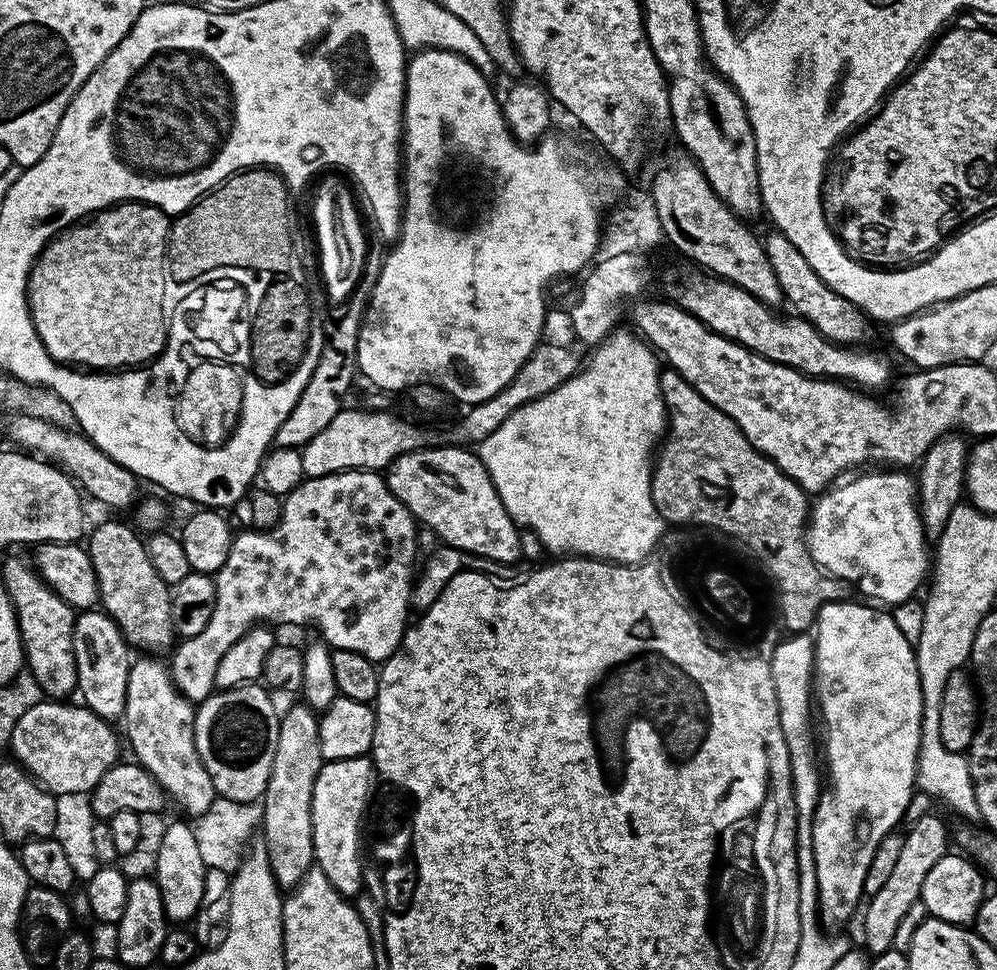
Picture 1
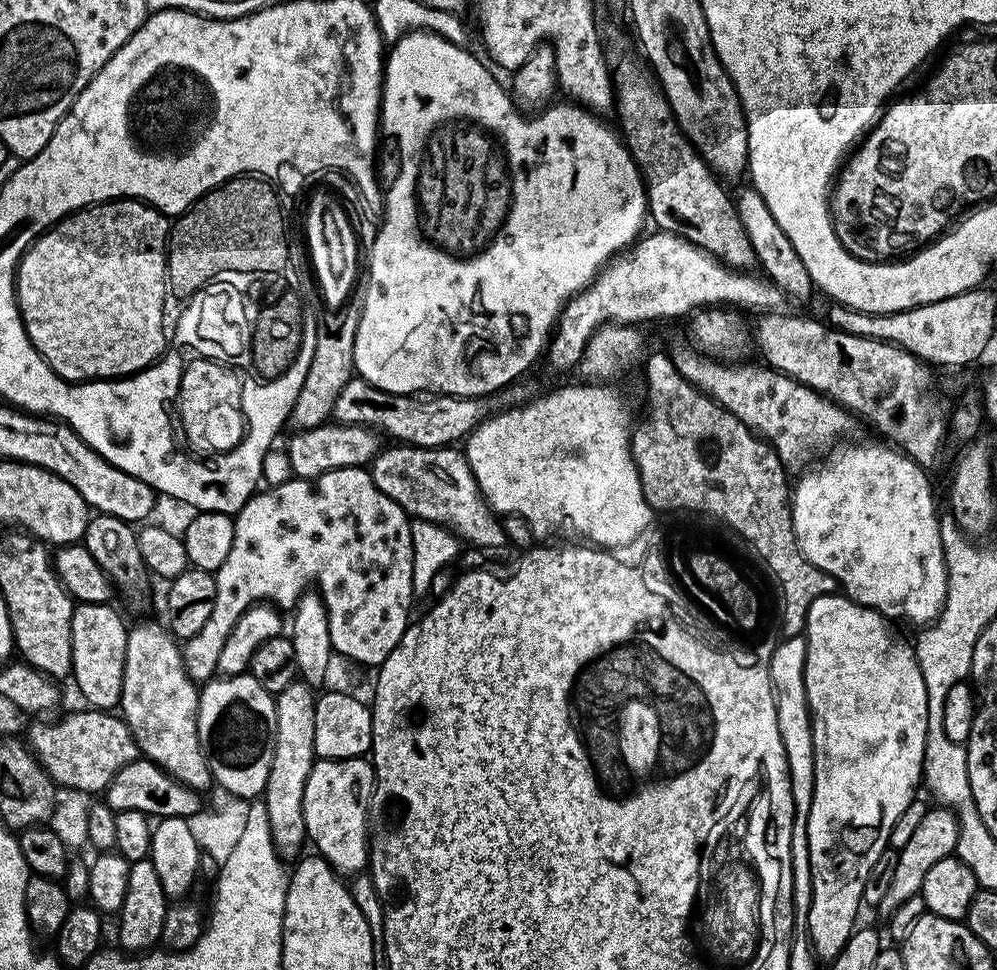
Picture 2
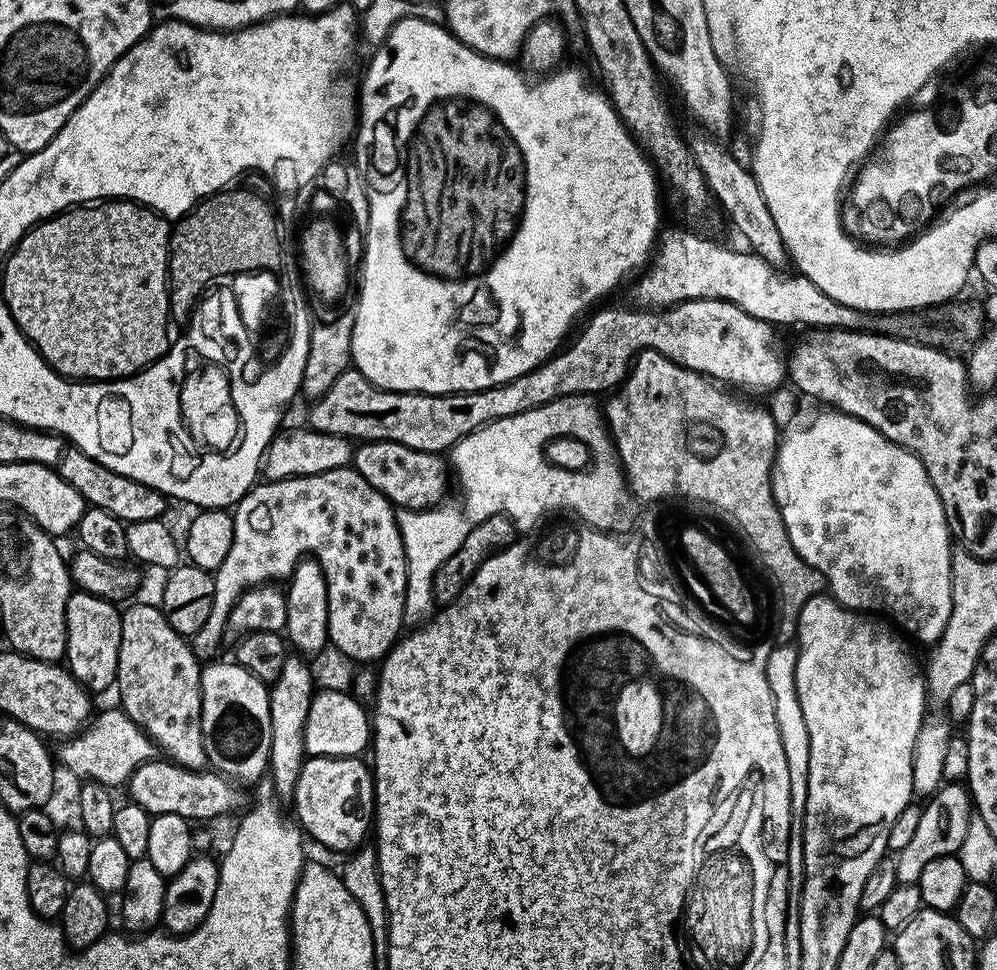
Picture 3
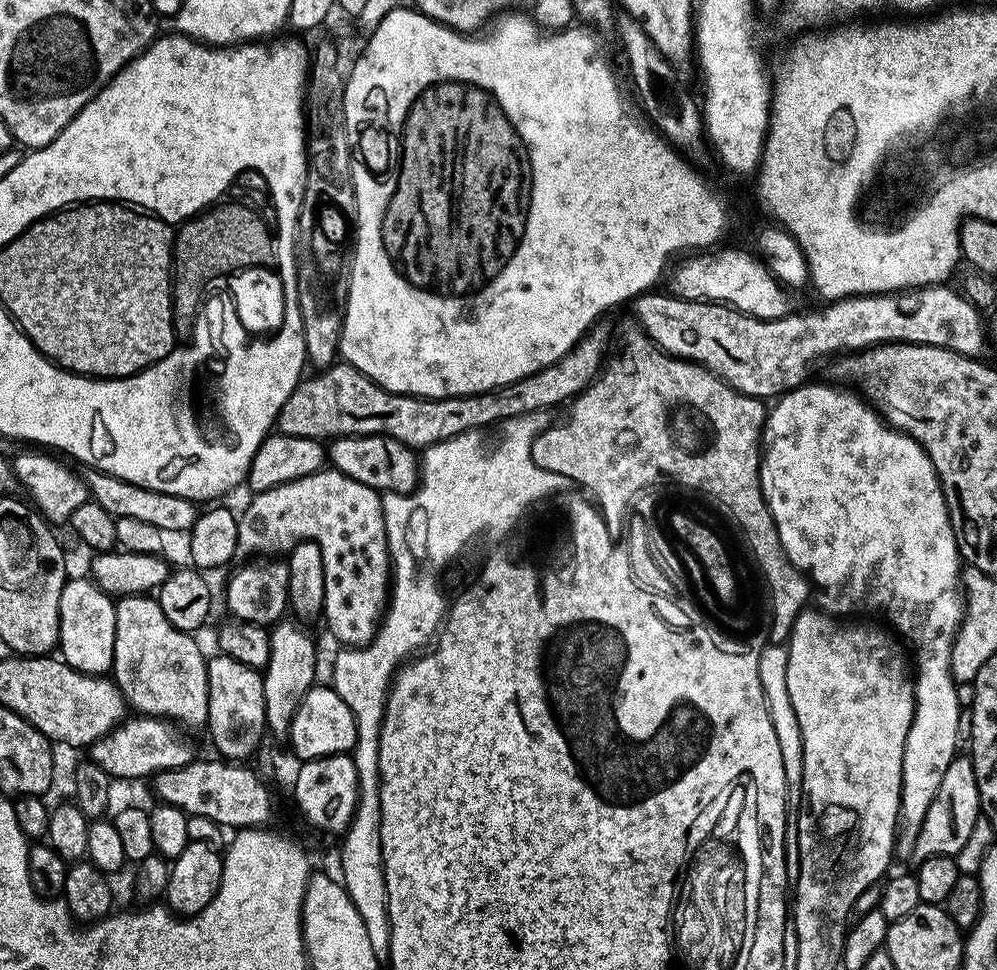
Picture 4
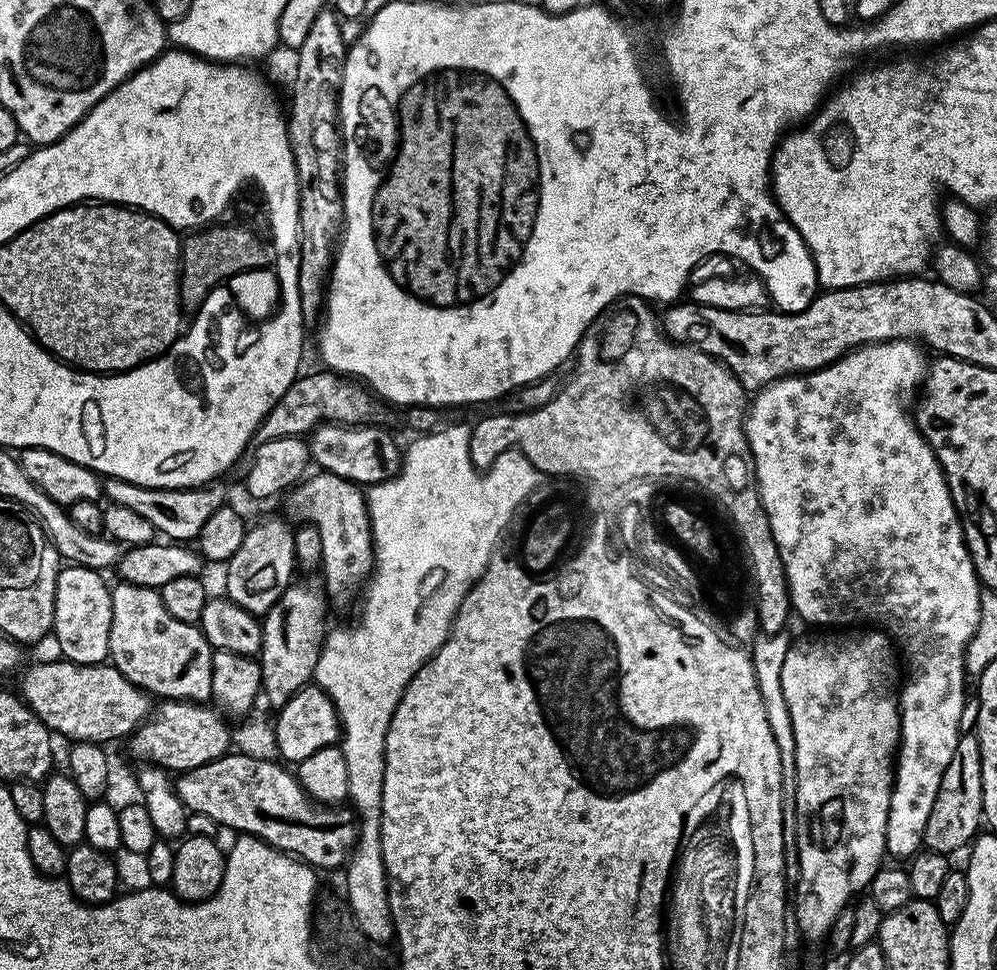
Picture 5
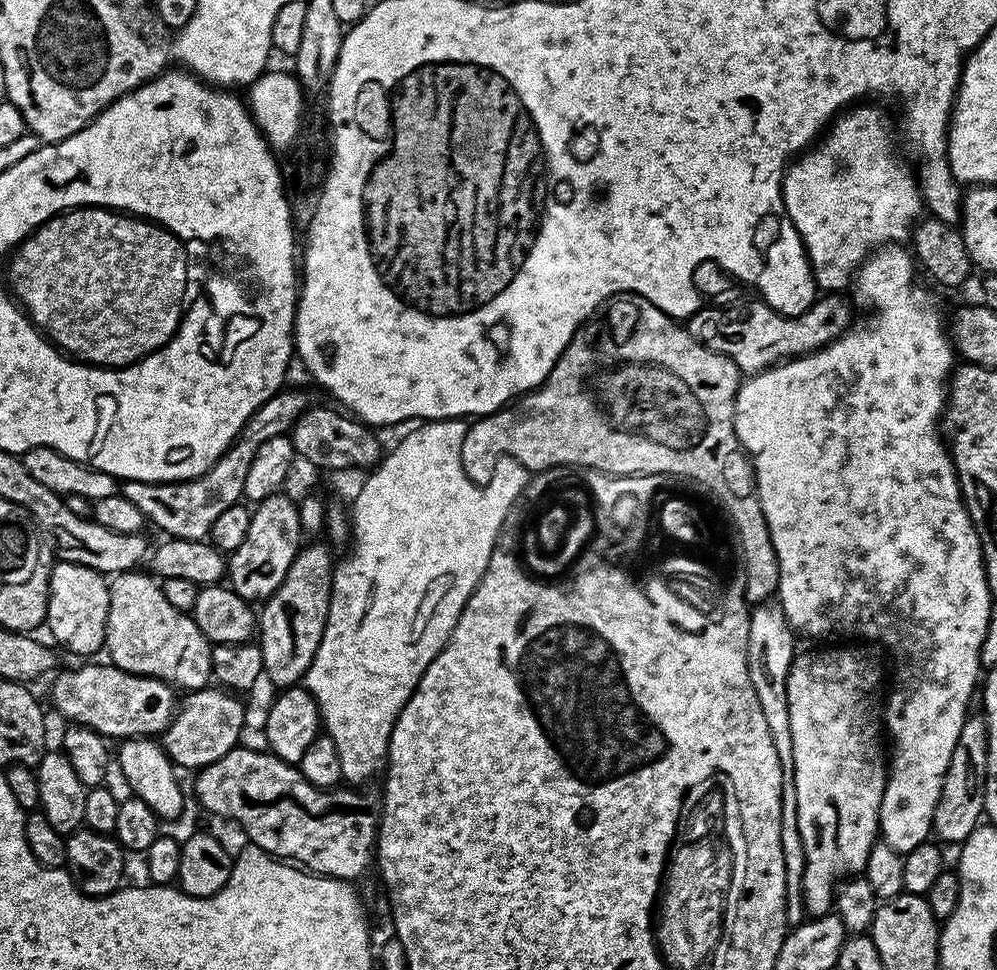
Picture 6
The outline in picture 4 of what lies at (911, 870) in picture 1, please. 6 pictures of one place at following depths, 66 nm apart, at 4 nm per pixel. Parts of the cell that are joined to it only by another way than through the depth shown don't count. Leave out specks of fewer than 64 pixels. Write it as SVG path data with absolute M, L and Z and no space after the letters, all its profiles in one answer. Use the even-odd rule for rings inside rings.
M958 754L952 759L950 766L946 766L946 774L938 785L938 794L934 794L934 802L930 802L926 818L922 818L922 828L918 830L911 859L919 862L935 856L959 857L966 842L976 833L981 820L980 791L974 778L972 757L968 754Z

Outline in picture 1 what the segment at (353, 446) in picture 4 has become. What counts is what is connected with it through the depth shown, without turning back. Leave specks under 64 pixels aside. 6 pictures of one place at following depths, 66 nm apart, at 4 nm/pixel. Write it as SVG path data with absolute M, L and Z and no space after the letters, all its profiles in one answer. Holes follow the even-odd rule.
M459 445L429 446L411 451L410 454L400 455L389 464L384 477L389 490L407 506L413 519L423 527L428 526L445 547L458 549L469 555L476 554L500 564L510 564L519 558L522 552L519 527L498 498L497 488L493 486L485 464L475 451Z

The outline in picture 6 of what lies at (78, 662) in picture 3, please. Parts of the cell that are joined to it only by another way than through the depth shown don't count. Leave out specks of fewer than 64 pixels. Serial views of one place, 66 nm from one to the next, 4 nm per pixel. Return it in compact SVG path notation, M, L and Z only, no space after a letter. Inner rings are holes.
M60 560L53 563L52 573L48 579L48 618L46 628L52 631L52 636L68 652L73 652L80 658L92 658L96 651L104 648L104 635L106 634L106 618L110 606L108 593L109 581L105 573L96 572L90 566L82 566L74 562Z

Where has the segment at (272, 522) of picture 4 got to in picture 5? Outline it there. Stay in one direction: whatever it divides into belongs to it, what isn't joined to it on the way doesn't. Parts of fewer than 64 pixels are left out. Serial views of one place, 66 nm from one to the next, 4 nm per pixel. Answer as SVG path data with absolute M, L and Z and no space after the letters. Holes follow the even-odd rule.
M320 470L316 474L309 475L287 493L284 508L293 521L318 526L322 534L322 580L326 585L326 595L335 607L337 604L344 608L361 595L376 566L368 501L361 485L326 471Z

